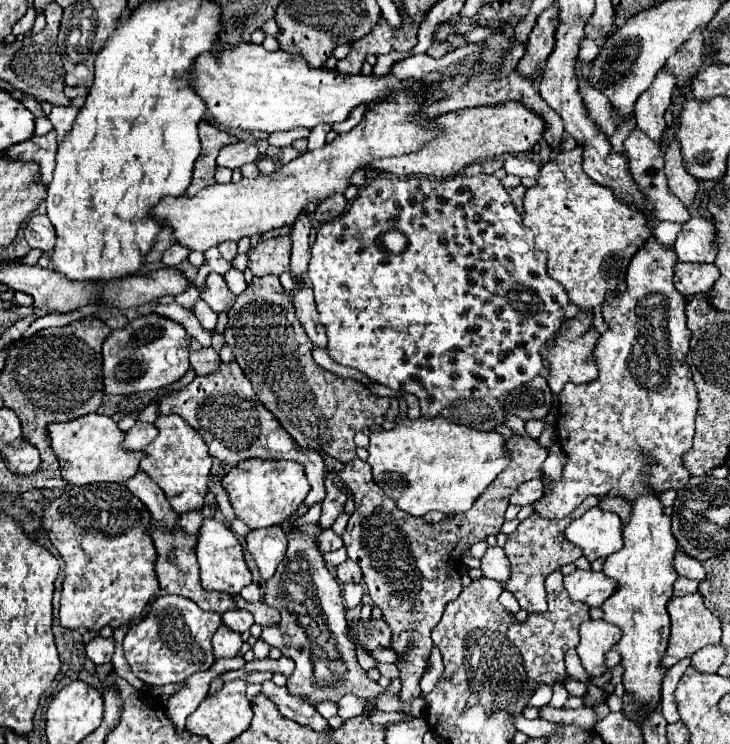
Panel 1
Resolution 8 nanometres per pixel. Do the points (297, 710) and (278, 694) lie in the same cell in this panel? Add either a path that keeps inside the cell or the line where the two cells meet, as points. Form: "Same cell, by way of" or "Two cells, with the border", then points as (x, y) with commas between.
Same cell, by way of (297, 709)

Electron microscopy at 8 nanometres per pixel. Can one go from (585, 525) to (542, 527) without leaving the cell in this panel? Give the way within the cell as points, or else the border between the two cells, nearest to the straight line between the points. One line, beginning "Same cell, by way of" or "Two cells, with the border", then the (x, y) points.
Two cells, with the border (583, 555), (580, 548), (570, 544), (564, 538), (564, 530), (570, 522), (583, 516), (590, 508), (595, 508), (598, 505)

